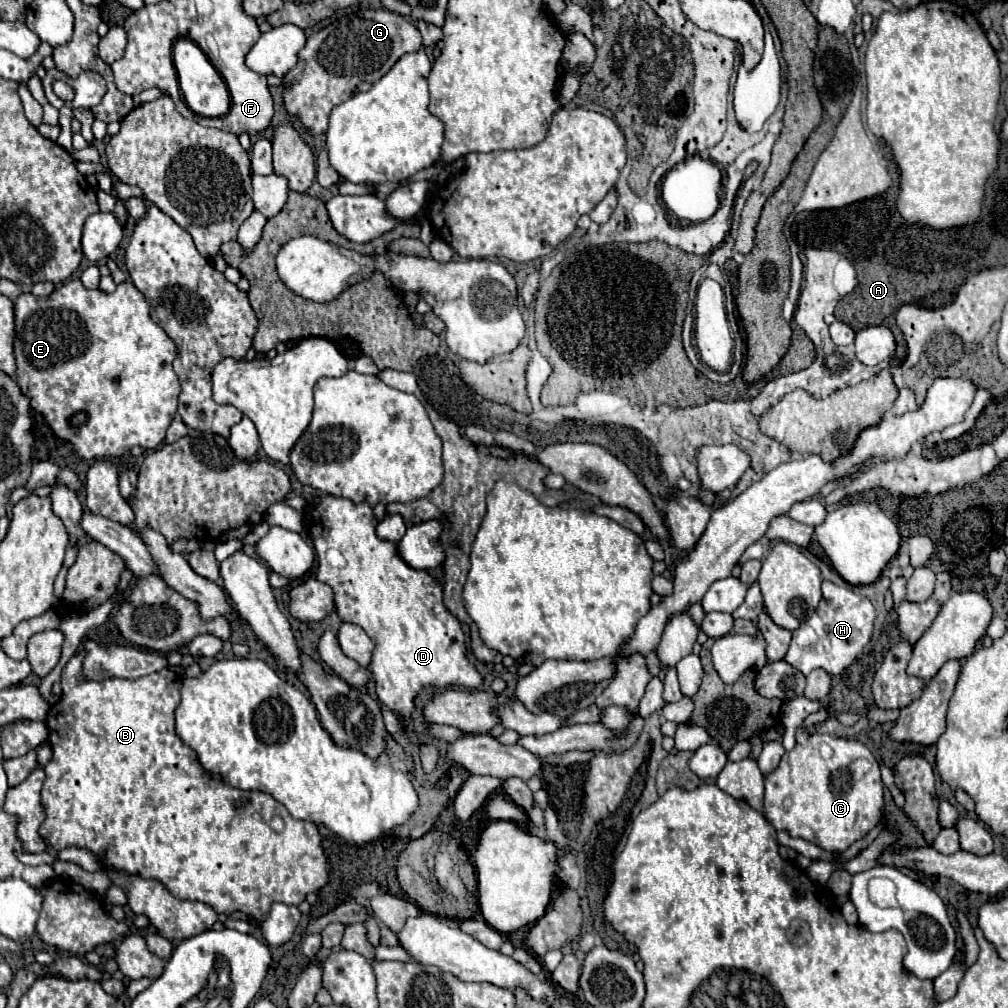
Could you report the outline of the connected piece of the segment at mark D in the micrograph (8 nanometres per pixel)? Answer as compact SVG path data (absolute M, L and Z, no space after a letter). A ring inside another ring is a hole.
M336 496L314 498L312 508L308 508L308 512L304 514L304 524L310 528L316 556L318 556L316 578L320 582L326 582L334 590L338 616L344 622L352 622L360 626L374 642L372 662L368 668L372 670L372 676L376 682L376 694L382 704L386 704L390 710L400 714L404 728L410 722L410 716L416 708L414 700L422 688L426 686L478 688L482 684L482 674L466 656L462 626L442 604L440 582L436 582L426 570L410 568L398 556L394 542L386 542L376 536L374 530L378 520L368 502L356 504L352 500L336 498Z

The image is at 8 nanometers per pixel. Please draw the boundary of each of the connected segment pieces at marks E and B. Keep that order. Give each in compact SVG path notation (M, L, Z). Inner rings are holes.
M72 278L70 282L66 282L64 286L56 288L48 298L38 298L34 294L22 294L14 300L14 308L16 308L16 340L14 340L14 356L16 356L16 364L18 364L18 370L16 370L16 382L18 386L22 388L24 394L30 396L32 400L32 410L40 412L46 422L50 424L50 428L54 430L54 434L62 440L68 440L72 446L74 446L74 452L80 460L102 460L102 458L118 458L118 456L124 456L132 446L140 446L144 450L154 450L162 440L164 440L164 434L166 434L166 428L170 426L170 422L174 420L174 414L176 414L176 404L178 404L178 394L180 394L180 382L178 382L178 376L174 374L172 370L172 362L176 358L176 344L172 342L172 338L152 320L152 304L144 298L142 292L138 292L134 288L134 284L130 280L118 284L118 288L108 294L108 292L102 292L100 288L94 288L94 290L88 290L84 288L84 284L78 280L78 278ZM76 412L88 412L88 420L80 426L72 426L72 416Z
M78 652L64 666L62 698L46 718L54 756L44 766L46 822L42 836L56 852L72 844L86 848L96 854L104 868L156 878L180 900L204 902L220 914L240 910L256 922L268 914L274 902L300 904L306 894L318 892L328 882L326 856L316 824L294 820L266 792L244 792L214 780L204 772L194 750L176 736L174 710L182 686L176 672L164 668L162 676L86 682L80 676L82 658L84 652Z

